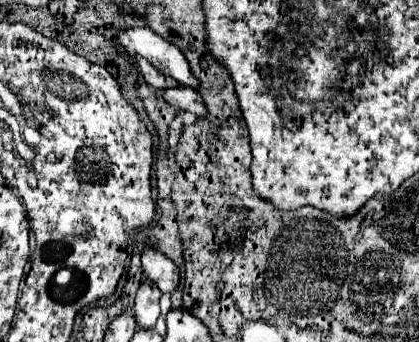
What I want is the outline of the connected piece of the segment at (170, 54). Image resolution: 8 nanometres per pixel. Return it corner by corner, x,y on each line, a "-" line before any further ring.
126,28
126,30
118,30
116,36
118,36
118,42
128,52
140,54
162,74
172,76
178,84
190,86
190,88
198,86
198,80
190,72
190,66
184,54
174,44
154,34
150,28

